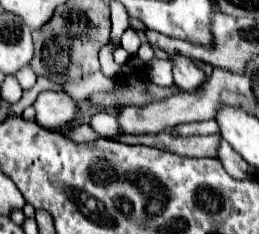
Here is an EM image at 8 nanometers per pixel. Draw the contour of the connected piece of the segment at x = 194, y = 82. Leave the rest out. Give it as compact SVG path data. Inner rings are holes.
M173 56L175 68L173 68L173 78L175 84L181 86L185 92L195 92L195 88L201 88L203 80L207 80L207 74L195 66L189 58L183 56Z

